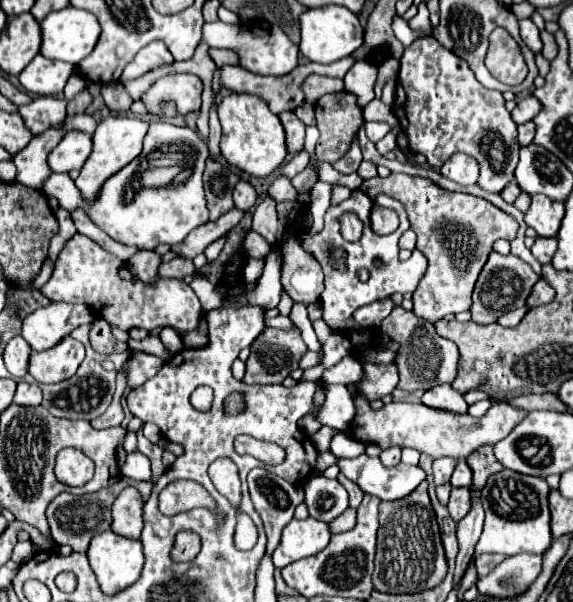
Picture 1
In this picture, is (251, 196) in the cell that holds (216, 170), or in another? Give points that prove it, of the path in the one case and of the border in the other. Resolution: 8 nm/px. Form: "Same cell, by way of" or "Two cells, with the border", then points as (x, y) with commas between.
Two cells, with the border (235, 208), (235, 204), (232, 198), (233, 189), (242, 178)

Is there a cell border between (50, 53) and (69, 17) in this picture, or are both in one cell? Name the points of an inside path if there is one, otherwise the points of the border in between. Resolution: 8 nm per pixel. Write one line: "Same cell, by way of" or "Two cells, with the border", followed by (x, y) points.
Same cell, by way of (62, 35)

